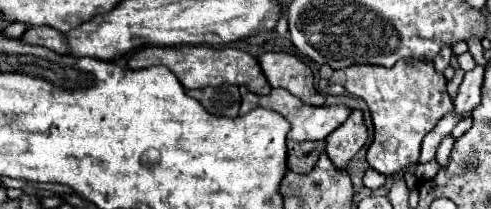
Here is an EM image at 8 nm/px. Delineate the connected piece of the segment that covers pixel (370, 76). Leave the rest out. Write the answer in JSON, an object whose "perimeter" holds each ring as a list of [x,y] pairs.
{"perimeter":[[[406,58],[392,68],[350,66],[336,70],[330,84],[342,84],[350,94],[366,100],[374,122],[374,140],[366,152],[366,160],[380,174],[398,174],[408,164],[418,162],[424,136],[442,116],[454,110],[452,96],[446,90],[446,76],[436,72],[434,64],[424,58]]]}

